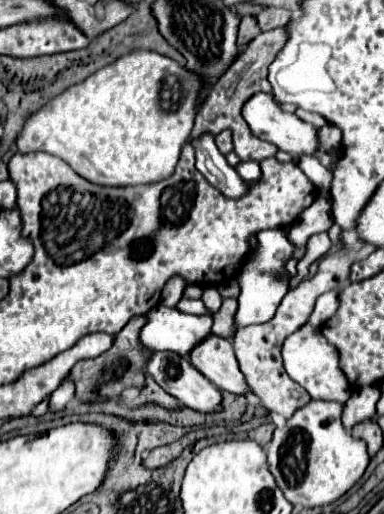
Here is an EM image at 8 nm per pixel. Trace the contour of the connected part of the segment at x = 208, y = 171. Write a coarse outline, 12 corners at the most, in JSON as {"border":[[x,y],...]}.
{"border":[[210,132],[190,144],[196,168],[230,198],[244,196],[244,180],[226,162]]}

